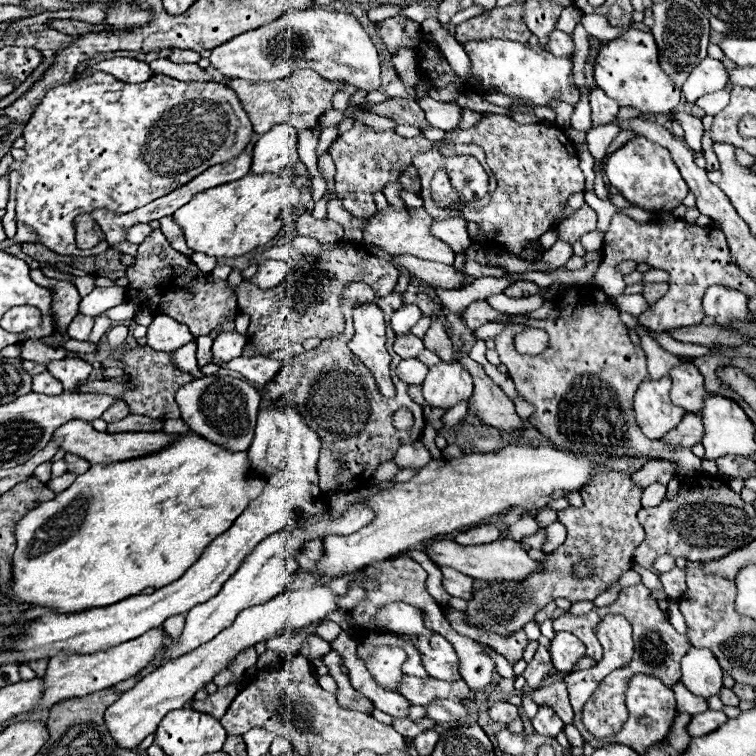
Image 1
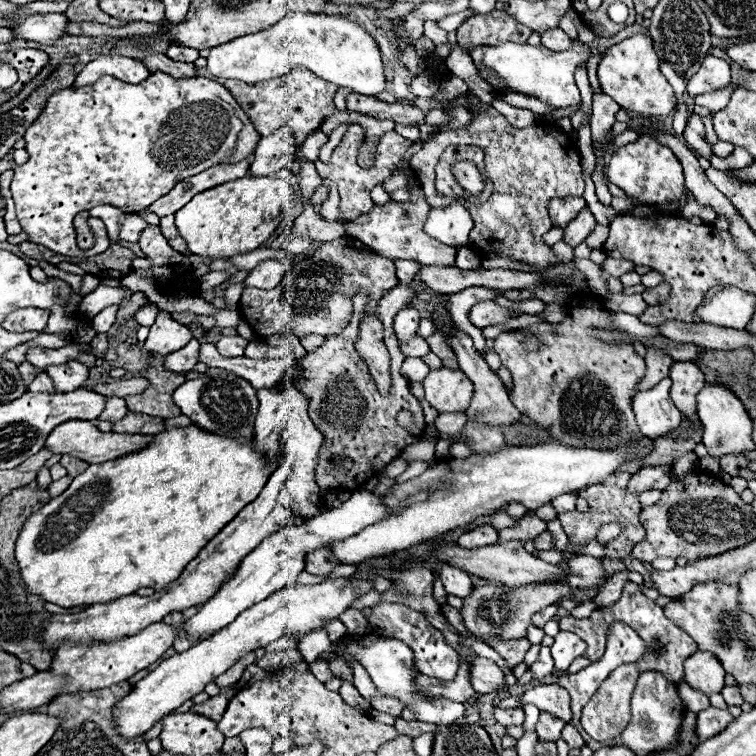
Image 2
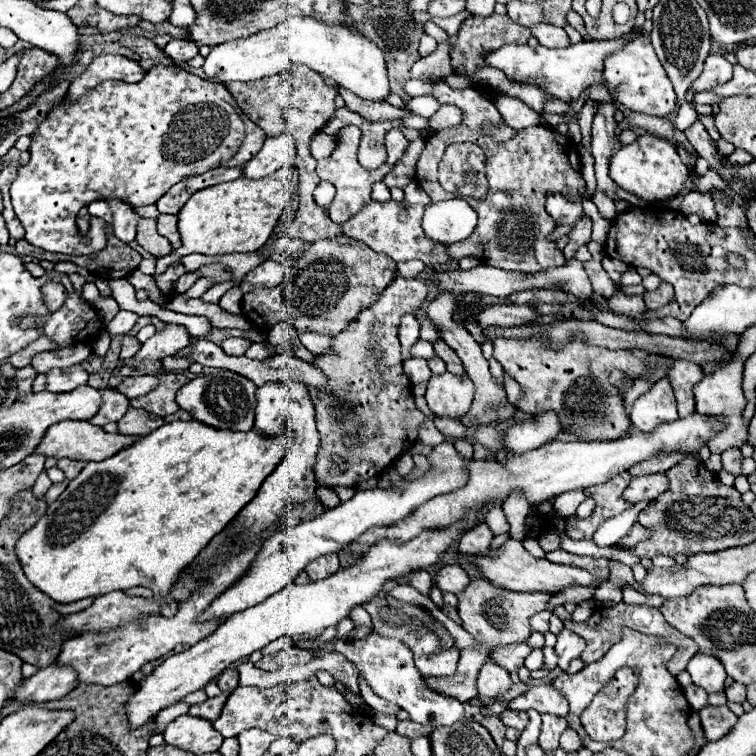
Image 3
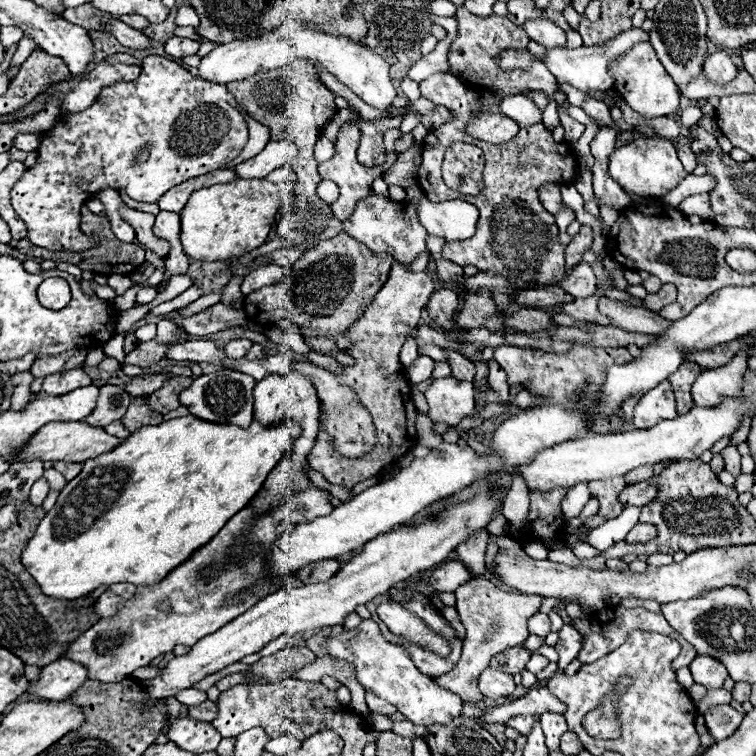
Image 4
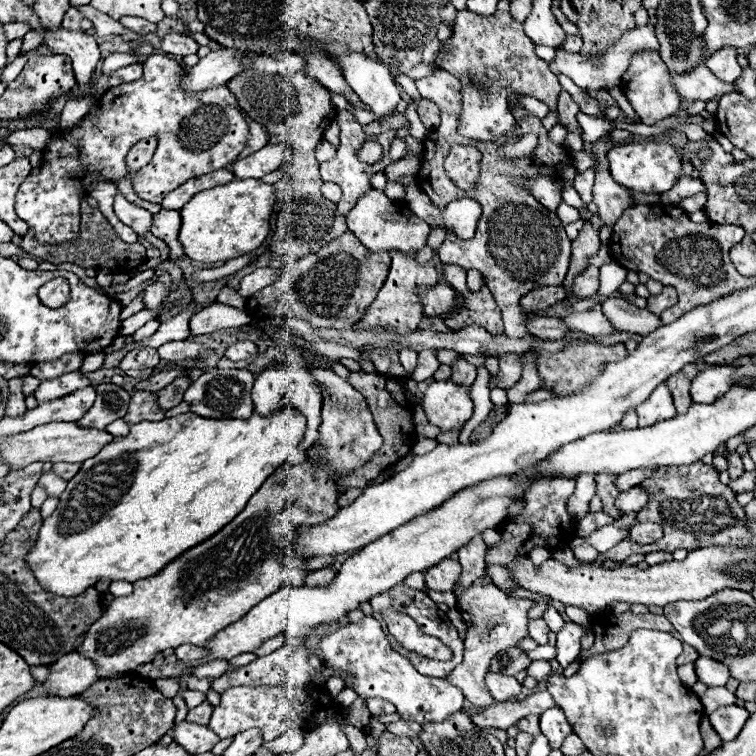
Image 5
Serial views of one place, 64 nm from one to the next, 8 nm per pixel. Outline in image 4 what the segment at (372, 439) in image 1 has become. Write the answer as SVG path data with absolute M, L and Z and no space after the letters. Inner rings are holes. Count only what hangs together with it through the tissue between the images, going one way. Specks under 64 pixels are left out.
M394 262L390 278L376 294L374 302L364 310L358 322L346 330L346 336L352 340L352 346L346 348L346 352L350 358L354 358L354 364L342 366L342 374L336 374L336 378L342 386L354 390L360 404L370 412L376 428L376 446L358 458L346 458L332 446L332 436L328 436L324 426L320 426L316 446L310 452L310 466L330 484L352 488L366 478L378 476L380 468L392 464L416 444L418 410L410 398L410 382L406 374L400 372L402 364L398 354L406 332L418 324L420 312L426 306L432 290L434 286L428 272L410 272L404 264Z

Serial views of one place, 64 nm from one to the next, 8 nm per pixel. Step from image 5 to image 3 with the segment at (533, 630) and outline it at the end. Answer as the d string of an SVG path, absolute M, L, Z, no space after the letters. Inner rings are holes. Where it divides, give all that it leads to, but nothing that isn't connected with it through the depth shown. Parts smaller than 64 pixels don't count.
M544 610L544 612L538 612L530 618L530 624L532 624L532 630L538 630L538 632L548 632L548 620L554 612L552 610Z

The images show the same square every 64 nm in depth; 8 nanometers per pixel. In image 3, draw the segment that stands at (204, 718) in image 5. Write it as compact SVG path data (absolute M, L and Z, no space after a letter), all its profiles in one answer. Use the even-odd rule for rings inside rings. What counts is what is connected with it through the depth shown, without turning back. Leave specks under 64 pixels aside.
M222 690L220 696L216 696L216 698L208 698L208 700L202 702L202 704L190 706L190 712L188 712L188 714L192 714L192 716L200 716L200 718L208 718L208 720L214 722L214 718L218 718L218 714L222 712L222 706L226 704L226 696L228 696L228 694L230 694L228 690Z

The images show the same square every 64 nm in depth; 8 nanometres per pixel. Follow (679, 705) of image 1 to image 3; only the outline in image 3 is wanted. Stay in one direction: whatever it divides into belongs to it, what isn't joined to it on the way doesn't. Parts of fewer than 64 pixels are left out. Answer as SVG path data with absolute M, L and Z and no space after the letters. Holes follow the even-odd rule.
M686 686L684 688L684 696L686 696L686 700L688 700L688 704L690 704L690 708L692 710L702 710L702 708L706 708L708 706L708 692L706 690L702 690L702 688L696 688L696 686Z

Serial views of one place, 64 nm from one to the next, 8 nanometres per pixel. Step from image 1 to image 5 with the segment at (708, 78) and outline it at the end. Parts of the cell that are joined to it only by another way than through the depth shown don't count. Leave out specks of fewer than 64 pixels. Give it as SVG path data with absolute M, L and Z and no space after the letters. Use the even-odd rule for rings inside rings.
M732 46L722 48L714 52L710 58L706 58L706 66L722 82L734 82L742 72L742 68L736 62L736 52Z

